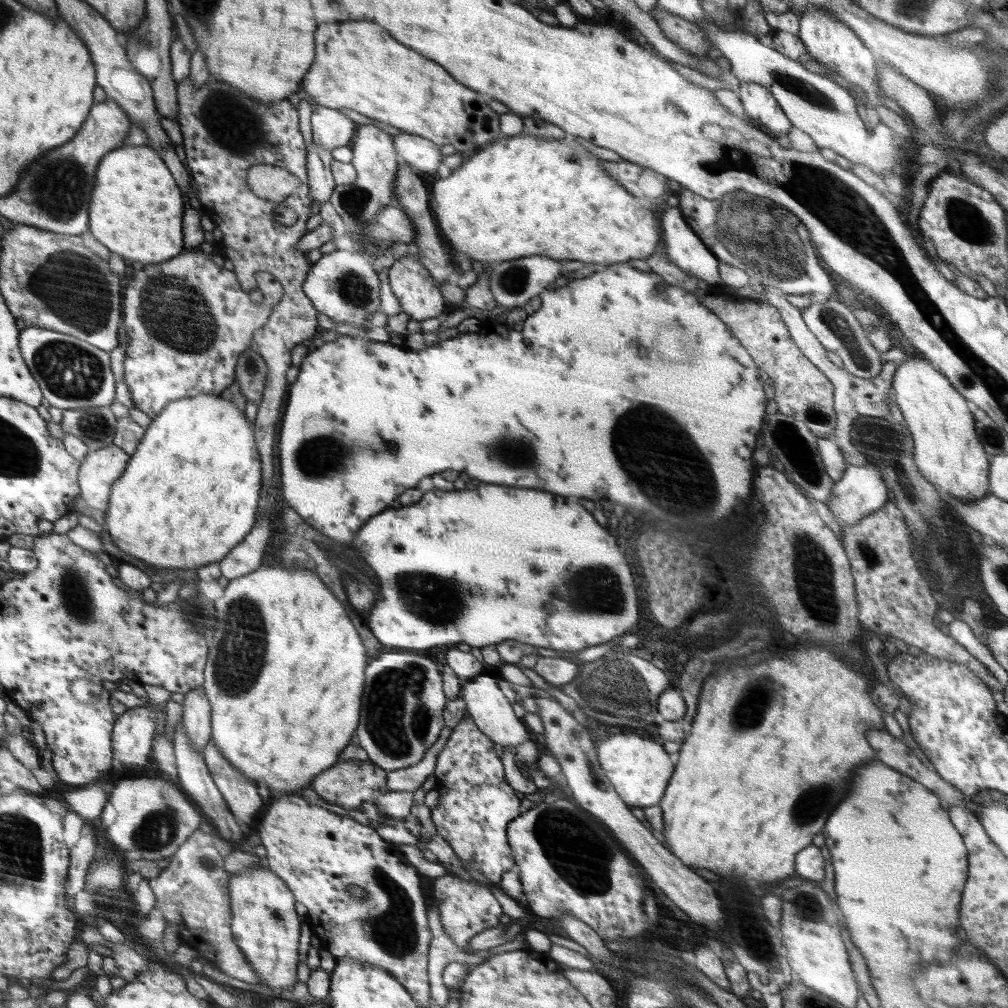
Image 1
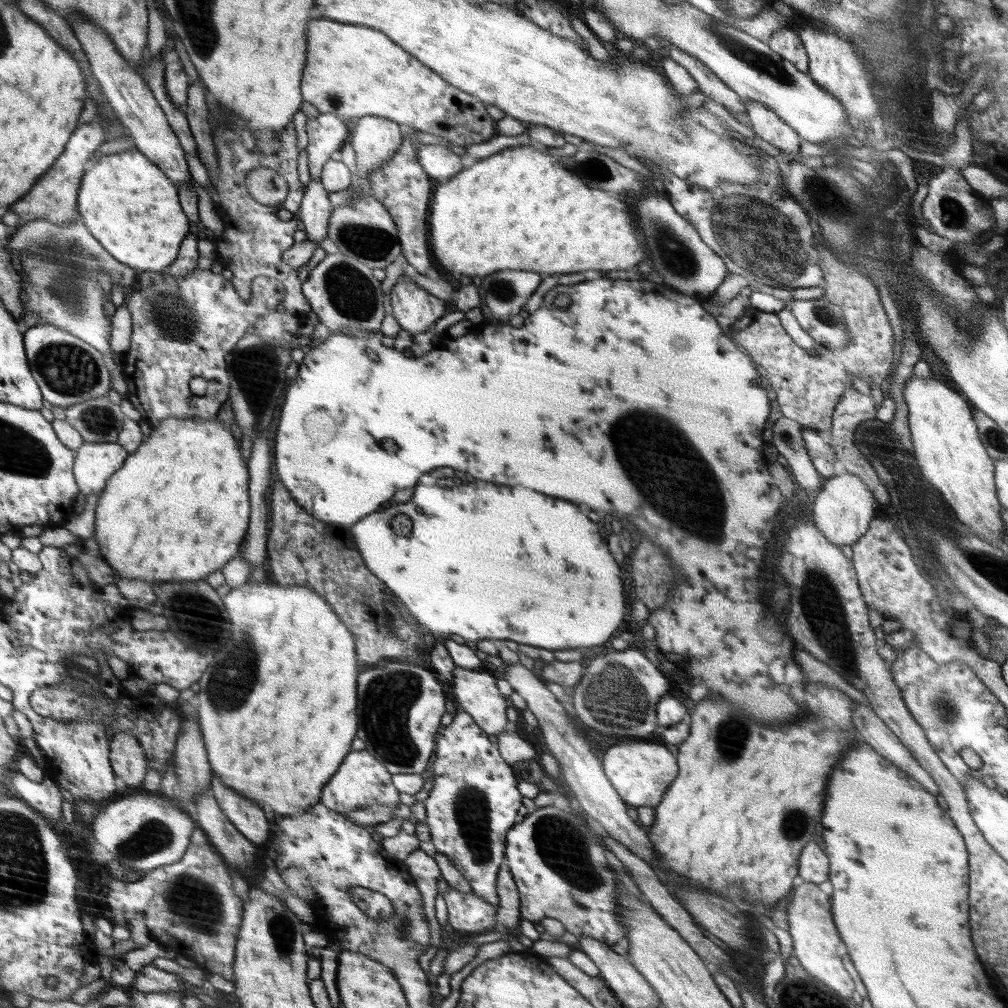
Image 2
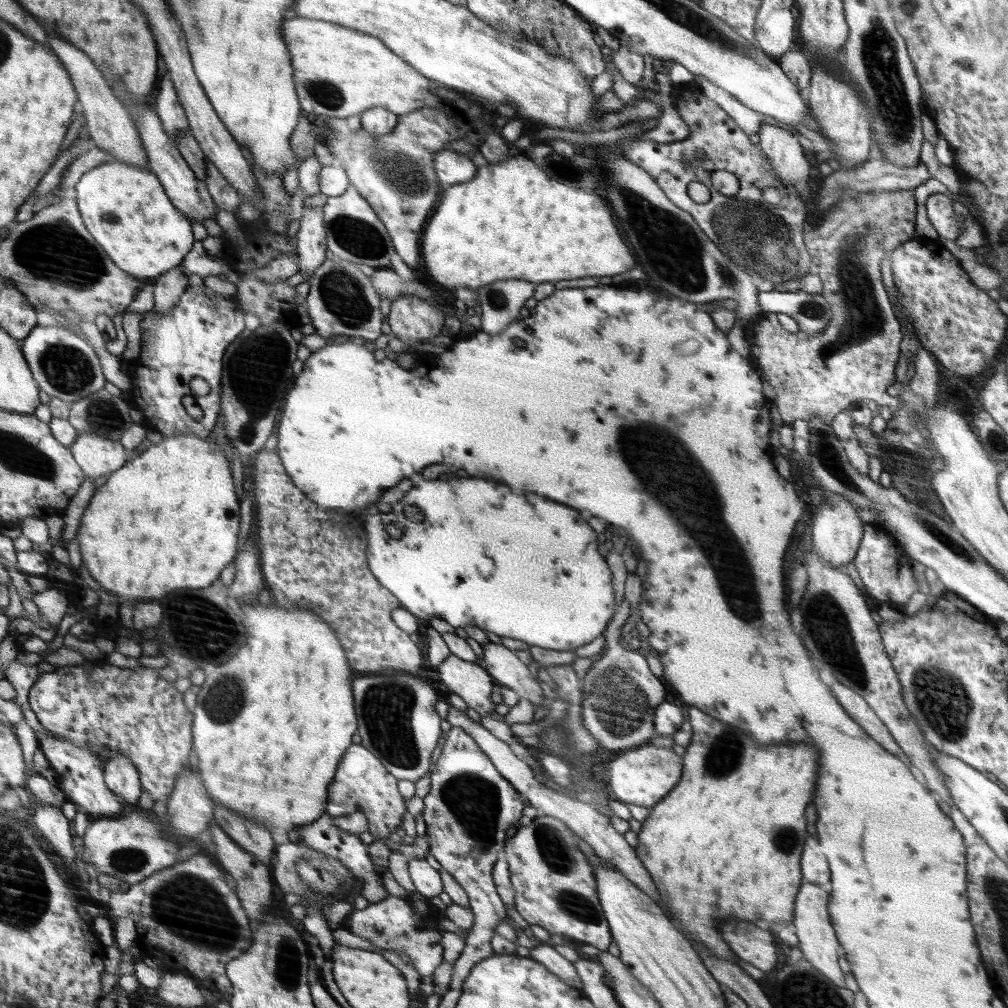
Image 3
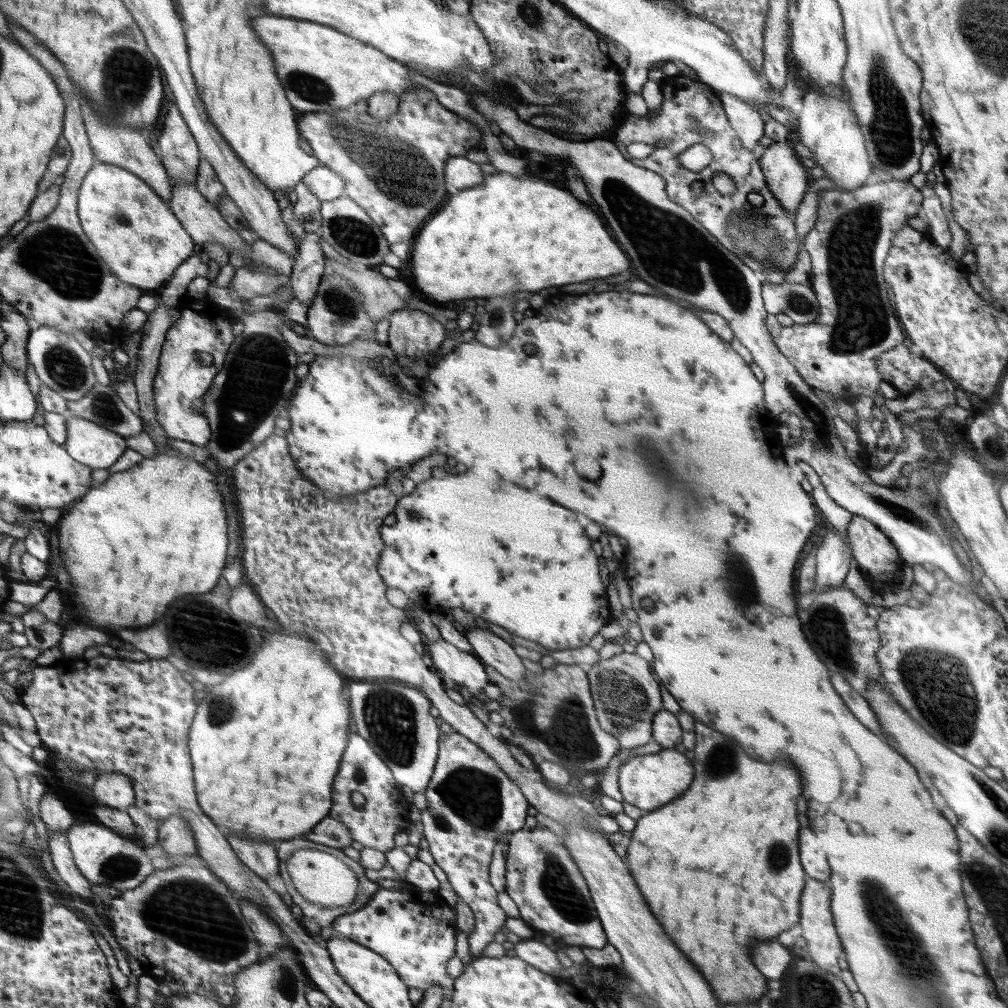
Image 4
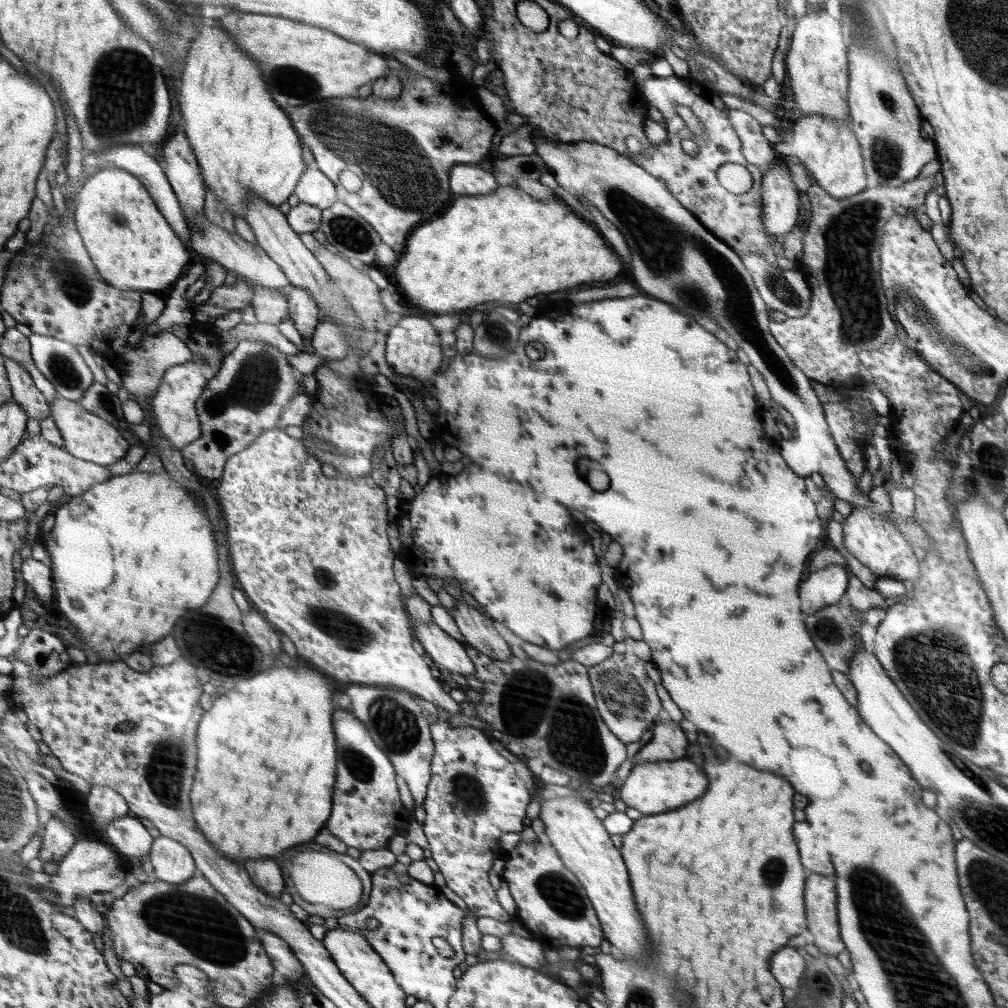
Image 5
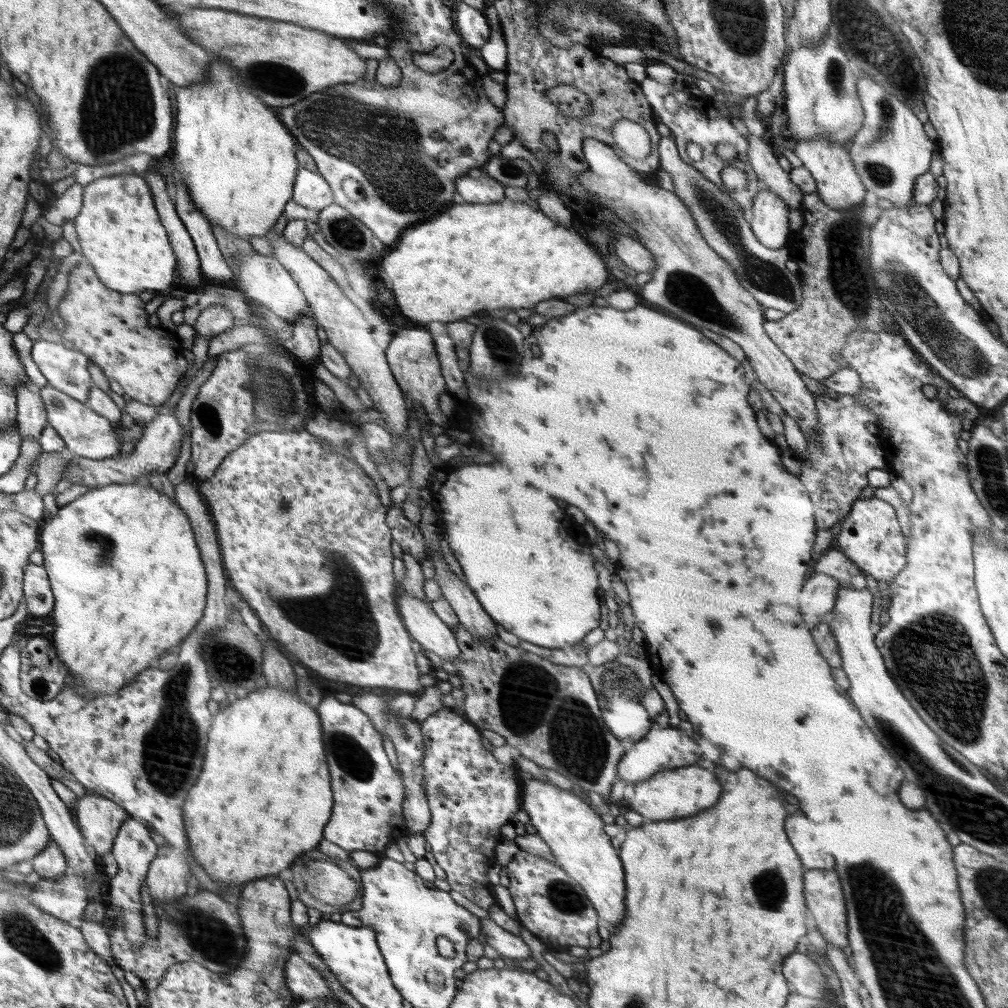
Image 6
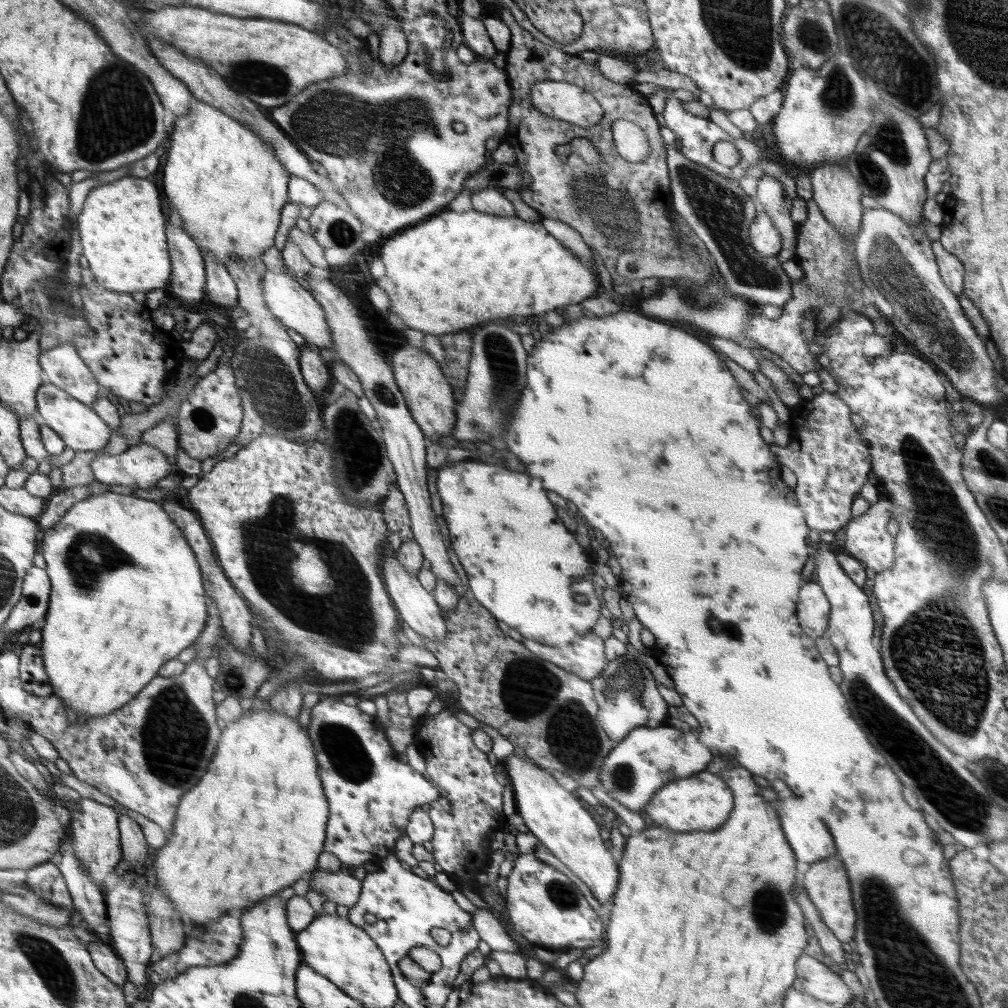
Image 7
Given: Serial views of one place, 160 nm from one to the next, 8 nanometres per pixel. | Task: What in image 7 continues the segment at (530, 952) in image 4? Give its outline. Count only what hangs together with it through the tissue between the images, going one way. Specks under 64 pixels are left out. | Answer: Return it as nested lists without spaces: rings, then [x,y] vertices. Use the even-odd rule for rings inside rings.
[[[477,908],[473,913],[474,928],[478,930],[479,936],[490,946],[491,950],[516,953],[518,944],[506,933],[504,927],[493,911]]]

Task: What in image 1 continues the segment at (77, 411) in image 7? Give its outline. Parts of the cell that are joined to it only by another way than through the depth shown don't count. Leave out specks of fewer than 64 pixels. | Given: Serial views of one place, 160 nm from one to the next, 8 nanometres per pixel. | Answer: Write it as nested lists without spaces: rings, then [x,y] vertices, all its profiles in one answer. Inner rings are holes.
[[[115,444],[99,448],[98,450],[89,449],[88,454],[81,460],[83,466],[80,467],[78,476],[79,485],[82,489],[80,496],[87,502],[88,507],[103,512],[111,507],[111,488],[114,486],[114,482],[126,470],[130,458],[131,456],[128,456],[124,450],[118,448]]]

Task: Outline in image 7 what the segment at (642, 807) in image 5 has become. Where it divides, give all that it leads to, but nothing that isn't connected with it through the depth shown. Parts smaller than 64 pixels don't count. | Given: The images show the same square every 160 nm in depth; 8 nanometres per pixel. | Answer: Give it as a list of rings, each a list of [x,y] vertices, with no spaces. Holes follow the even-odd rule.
[[[700,772],[694,778],[688,777],[666,784],[653,799],[645,806],[644,816],[652,818],[654,824],[678,832],[692,832],[692,830],[716,830],[720,828],[734,806],[732,790],[724,784],[723,778],[710,772]]]

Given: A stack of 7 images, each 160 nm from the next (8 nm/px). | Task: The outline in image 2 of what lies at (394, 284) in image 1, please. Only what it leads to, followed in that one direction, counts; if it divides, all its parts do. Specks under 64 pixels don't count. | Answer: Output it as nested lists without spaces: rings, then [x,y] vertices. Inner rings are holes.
[[[400,277],[390,295],[392,316],[401,326],[401,330],[410,332],[412,336],[428,330],[446,312],[444,302],[422,289],[415,278]]]

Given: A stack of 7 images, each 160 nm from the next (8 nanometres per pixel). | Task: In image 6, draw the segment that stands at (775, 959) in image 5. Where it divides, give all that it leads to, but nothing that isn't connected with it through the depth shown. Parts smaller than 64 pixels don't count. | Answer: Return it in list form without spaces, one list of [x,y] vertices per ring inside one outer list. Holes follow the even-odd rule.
[[[797,950],[784,961],[784,978],[788,981],[791,993],[804,995],[823,1002],[823,996],[829,986],[827,978],[812,957]]]

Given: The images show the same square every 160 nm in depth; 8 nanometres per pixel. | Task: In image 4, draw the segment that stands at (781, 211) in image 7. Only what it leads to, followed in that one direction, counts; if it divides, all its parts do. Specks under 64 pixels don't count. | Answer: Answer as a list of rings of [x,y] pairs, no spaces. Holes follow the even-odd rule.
[[[727,92],[718,93],[718,96],[727,119],[735,129],[743,147],[753,152],[760,138],[764,136],[765,122],[762,121],[758,111],[745,100]]]

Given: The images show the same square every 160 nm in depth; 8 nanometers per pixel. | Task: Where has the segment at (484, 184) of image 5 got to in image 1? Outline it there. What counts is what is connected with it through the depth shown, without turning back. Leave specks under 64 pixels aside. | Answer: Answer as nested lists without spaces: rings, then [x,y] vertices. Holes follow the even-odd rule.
[[[405,131],[392,138],[397,154],[402,156],[410,166],[420,170],[422,174],[437,172],[440,168],[443,155],[440,148],[432,141]]]

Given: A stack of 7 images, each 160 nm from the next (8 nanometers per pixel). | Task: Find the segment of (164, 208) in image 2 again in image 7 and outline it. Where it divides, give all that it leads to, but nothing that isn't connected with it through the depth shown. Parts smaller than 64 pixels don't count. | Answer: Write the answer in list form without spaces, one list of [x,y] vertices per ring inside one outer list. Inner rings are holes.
[[[124,176],[115,180],[112,184],[100,186],[92,190],[82,206],[82,214],[77,216],[78,236],[82,240],[82,256],[88,260],[88,266],[92,274],[96,276],[96,282],[104,288],[115,292],[148,293],[162,286],[170,278],[170,256],[166,248],[166,236],[164,236],[164,214],[158,198],[158,188],[140,177]]]

